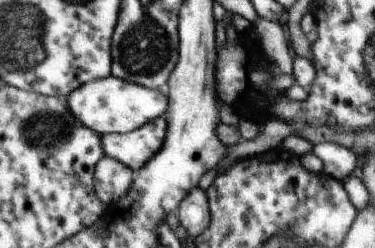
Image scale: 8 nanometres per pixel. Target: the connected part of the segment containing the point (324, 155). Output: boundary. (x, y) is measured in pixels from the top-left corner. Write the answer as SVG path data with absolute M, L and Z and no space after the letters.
M334 142L313 144L312 153L323 161L324 173L338 180L352 176L352 171L358 165L356 162L358 155L347 147L337 146Z

